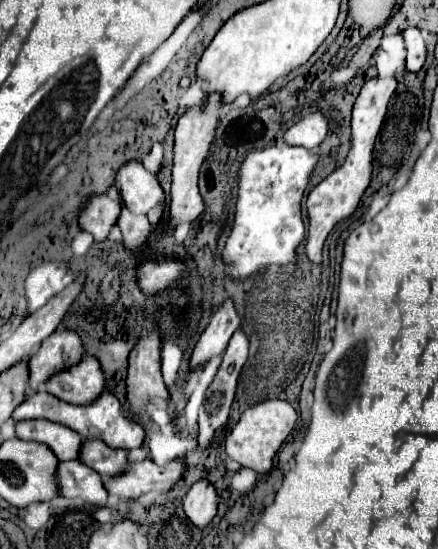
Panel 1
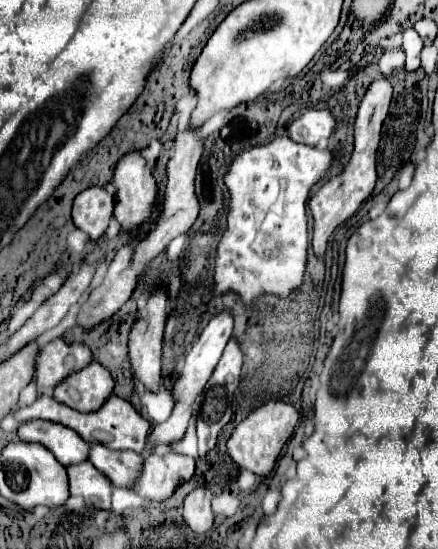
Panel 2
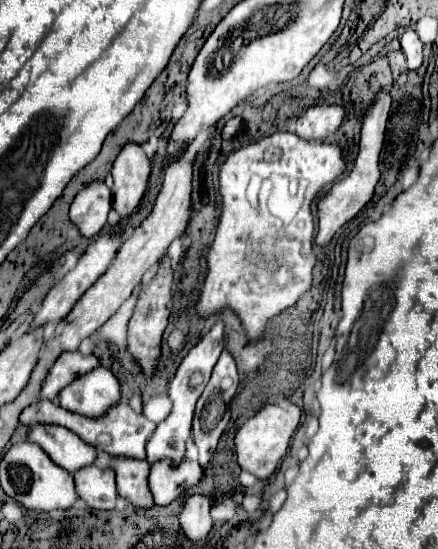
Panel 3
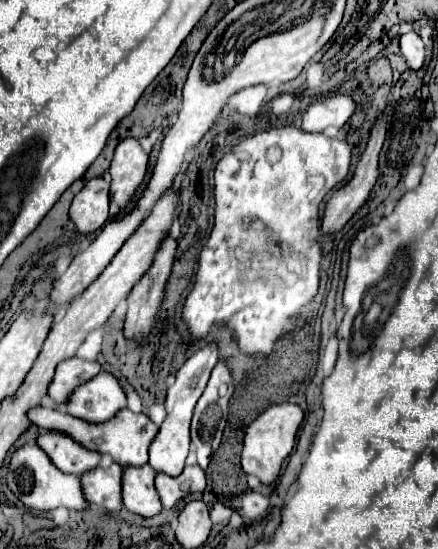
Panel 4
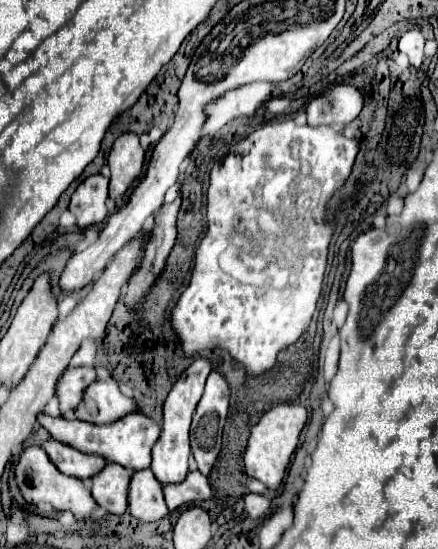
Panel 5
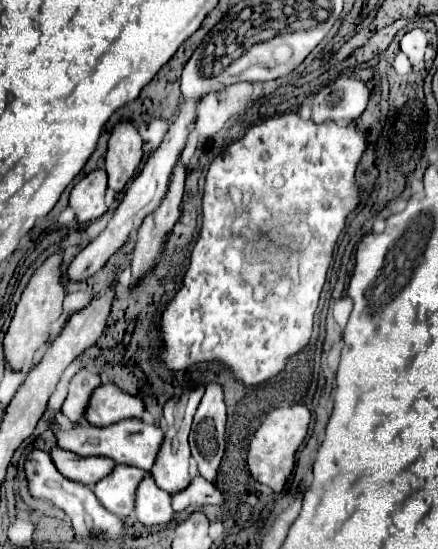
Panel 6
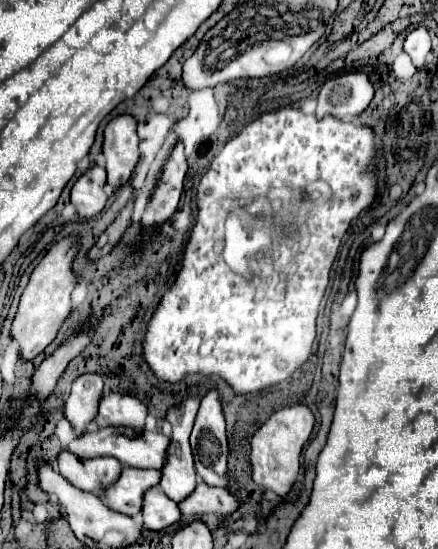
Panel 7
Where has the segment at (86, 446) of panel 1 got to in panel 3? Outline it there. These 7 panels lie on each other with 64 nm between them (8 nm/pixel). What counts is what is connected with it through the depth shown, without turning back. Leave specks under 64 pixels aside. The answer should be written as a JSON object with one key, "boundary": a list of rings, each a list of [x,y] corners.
{"boundary":[[[112,458],[112,468],[116,470],[118,494],[126,498],[136,508],[152,508],[152,492],[148,492],[148,472],[150,464],[146,460],[132,458]]]}

